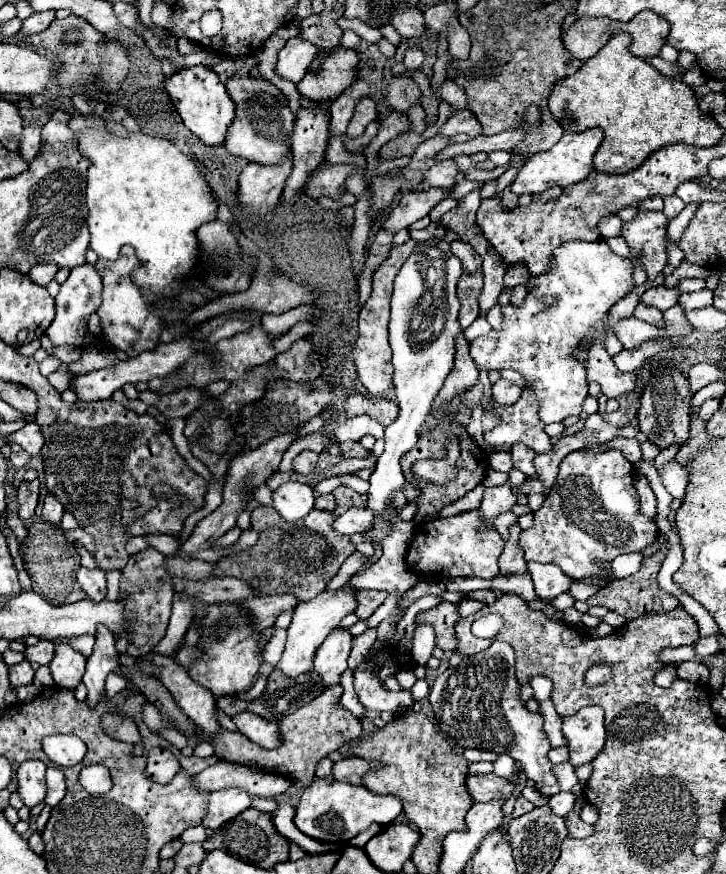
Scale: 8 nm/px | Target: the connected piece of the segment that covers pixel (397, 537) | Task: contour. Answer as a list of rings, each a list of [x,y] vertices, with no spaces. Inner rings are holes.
[[[414,520],[396,522],[392,534],[382,542],[382,558],[370,566],[362,566],[348,584],[354,588],[374,588],[386,592],[398,592],[400,596],[418,582],[418,576],[406,564],[406,552],[414,536]]]

